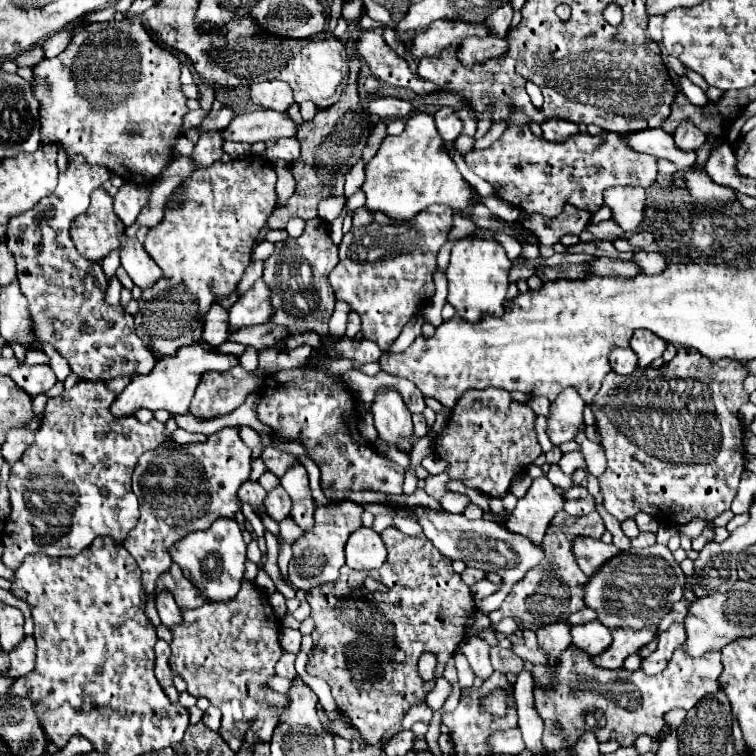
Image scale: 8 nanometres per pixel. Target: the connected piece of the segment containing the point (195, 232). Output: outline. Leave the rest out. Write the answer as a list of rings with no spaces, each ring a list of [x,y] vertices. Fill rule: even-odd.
[[[256,157],[234,159],[228,163],[212,163],[206,169],[192,171],[184,183],[184,201],[176,209],[166,209],[164,219],[152,227],[146,235],[144,249],[162,269],[162,285],[164,289],[156,299],[146,299],[146,293],[138,301],[138,313],[134,315],[134,323],[138,323],[138,337],[146,341],[152,353],[170,355],[178,351],[182,345],[192,345],[202,339],[202,327],[206,311],[210,311],[210,303],[216,303],[220,297],[228,297],[236,291],[244,269],[250,263],[254,239],[260,229],[266,225],[268,217],[276,209],[276,171],[270,163],[260,161]]]

